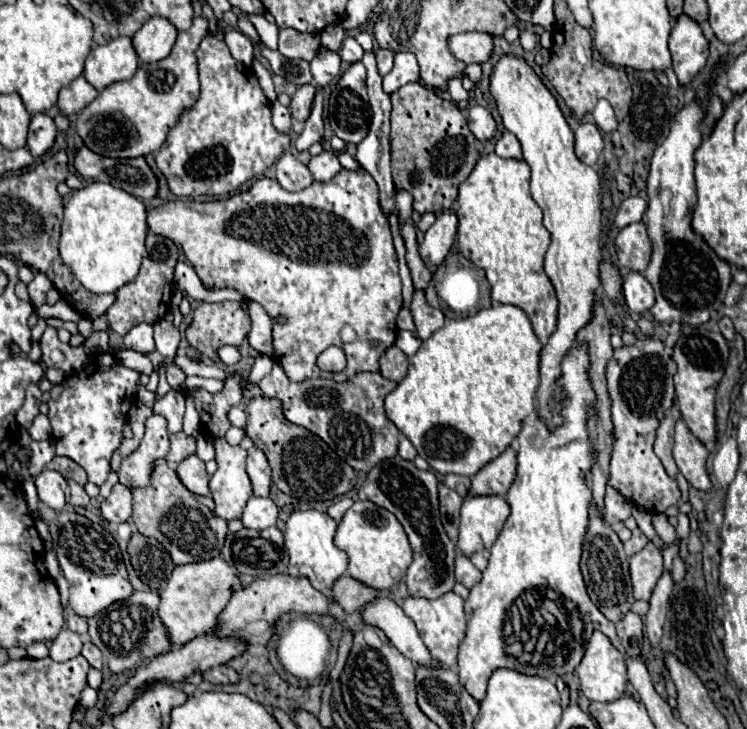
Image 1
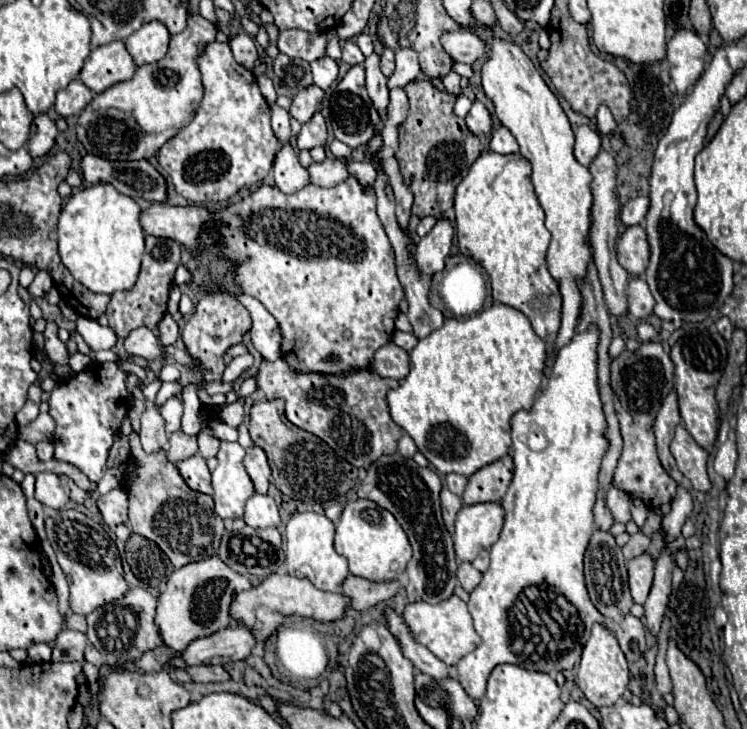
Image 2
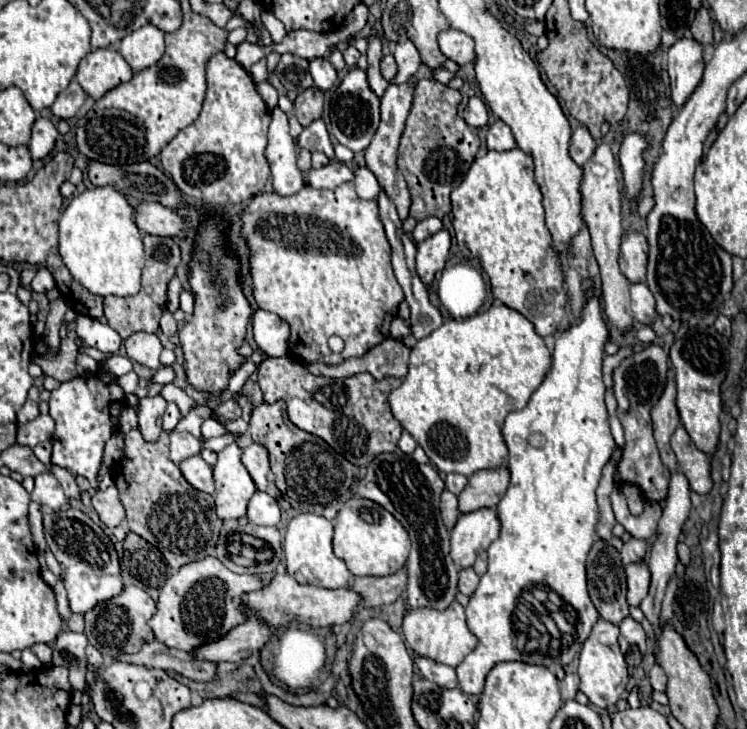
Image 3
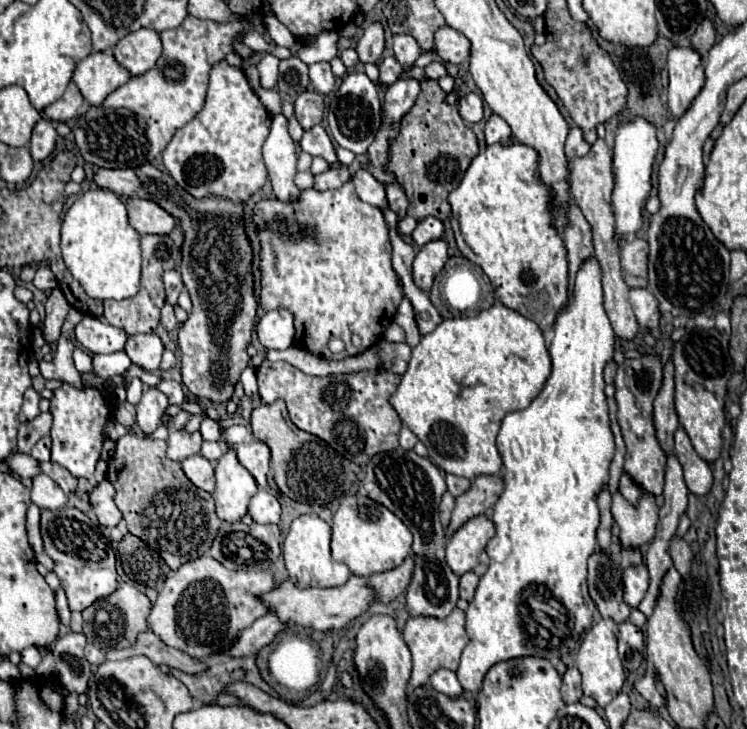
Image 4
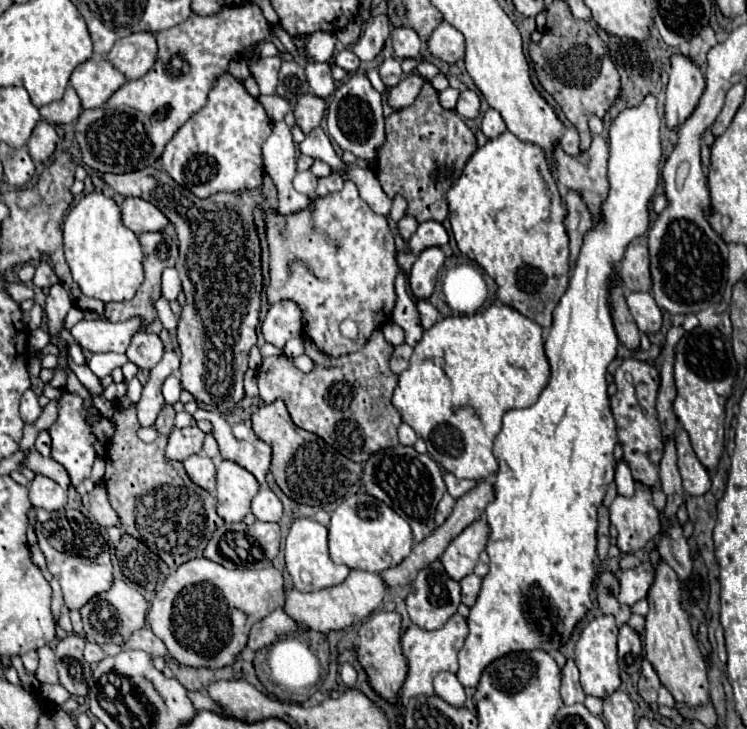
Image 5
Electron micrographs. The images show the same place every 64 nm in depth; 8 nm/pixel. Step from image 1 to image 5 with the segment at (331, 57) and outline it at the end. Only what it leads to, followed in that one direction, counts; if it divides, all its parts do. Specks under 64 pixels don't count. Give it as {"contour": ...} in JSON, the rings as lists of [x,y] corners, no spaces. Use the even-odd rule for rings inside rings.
{"contour":[[[298,60],[306,72],[310,90],[314,96],[318,98],[328,98],[334,92],[334,80],[330,76],[330,64],[326,62],[306,62],[306,60]]]}

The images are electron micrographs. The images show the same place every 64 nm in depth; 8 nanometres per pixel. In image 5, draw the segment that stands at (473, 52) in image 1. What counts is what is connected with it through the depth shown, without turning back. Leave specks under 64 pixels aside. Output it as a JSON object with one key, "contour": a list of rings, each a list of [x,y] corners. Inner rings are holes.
{"contour":[[[438,24],[428,38],[428,52],[448,64],[464,58],[464,36],[452,24]]]}

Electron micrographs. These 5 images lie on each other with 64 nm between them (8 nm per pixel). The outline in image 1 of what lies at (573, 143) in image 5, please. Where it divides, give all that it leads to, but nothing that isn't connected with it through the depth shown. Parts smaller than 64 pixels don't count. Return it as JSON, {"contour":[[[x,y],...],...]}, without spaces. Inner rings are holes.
{"contour":[[[580,124],[576,128],[576,156],[580,162],[594,166],[604,150],[604,140],[594,124]]]}

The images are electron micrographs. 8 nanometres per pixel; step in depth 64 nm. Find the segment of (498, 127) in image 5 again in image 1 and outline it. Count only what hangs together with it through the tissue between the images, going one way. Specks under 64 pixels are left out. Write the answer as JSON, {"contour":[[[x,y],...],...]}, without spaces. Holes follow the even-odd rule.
{"contour":[[[502,132],[496,140],[496,154],[502,158],[522,158],[522,148],[518,144],[518,138],[510,132]]]}

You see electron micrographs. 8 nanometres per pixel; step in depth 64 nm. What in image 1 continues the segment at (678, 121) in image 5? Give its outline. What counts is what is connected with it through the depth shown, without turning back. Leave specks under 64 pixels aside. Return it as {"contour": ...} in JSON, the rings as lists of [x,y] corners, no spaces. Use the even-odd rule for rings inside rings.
{"contour":[[[686,14],[674,24],[670,34],[670,54],[672,70],[682,86],[686,86],[706,66],[708,40],[704,38],[702,28]]]}

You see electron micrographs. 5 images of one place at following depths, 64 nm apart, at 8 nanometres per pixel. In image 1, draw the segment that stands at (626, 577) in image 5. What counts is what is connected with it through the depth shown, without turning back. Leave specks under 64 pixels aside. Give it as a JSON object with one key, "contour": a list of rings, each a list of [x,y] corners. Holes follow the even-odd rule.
{"contour":[[[650,542],[630,558],[630,578],[636,600],[648,600],[662,574],[662,554]]]}

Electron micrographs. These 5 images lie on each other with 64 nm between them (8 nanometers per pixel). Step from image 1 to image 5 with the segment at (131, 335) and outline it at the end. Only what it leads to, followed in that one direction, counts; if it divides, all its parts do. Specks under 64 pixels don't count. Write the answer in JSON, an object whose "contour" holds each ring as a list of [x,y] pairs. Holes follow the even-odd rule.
{"contour":[[[146,330],[138,332],[126,350],[128,360],[134,362],[138,368],[144,368],[144,370],[154,368],[160,362],[162,354],[164,354],[162,340],[156,334],[146,332]]]}

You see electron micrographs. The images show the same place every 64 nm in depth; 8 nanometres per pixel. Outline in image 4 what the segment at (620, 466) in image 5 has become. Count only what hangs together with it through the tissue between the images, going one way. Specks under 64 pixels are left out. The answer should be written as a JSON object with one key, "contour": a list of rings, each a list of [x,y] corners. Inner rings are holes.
{"contour":[[[622,472],[622,476],[620,476],[620,494],[628,500],[628,502],[632,502],[632,504],[636,504],[638,502],[638,498],[640,498],[640,488],[638,488],[638,484],[626,474],[626,472]]]}

